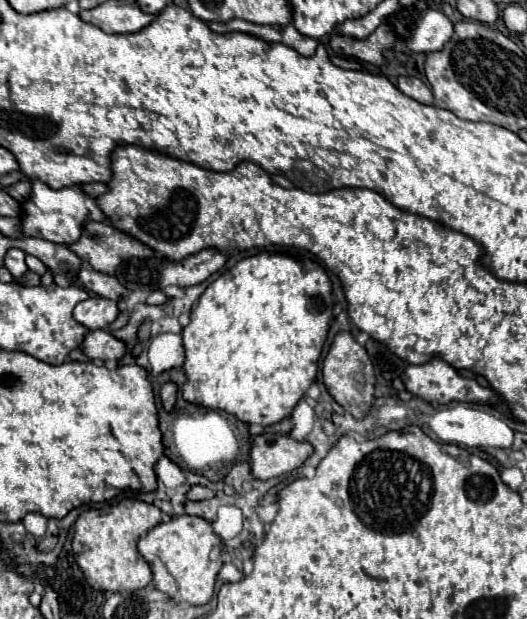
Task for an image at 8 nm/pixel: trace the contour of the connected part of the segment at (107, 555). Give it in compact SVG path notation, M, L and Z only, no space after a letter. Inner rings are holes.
M124 498L109 512L94 508L84 510L74 524L72 552L78 566L82 566L86 582L102 592L132 592L148 586L152 582L152 572L136 544L142 534L160 524L160 518L162 512L156 506L132 498Z

